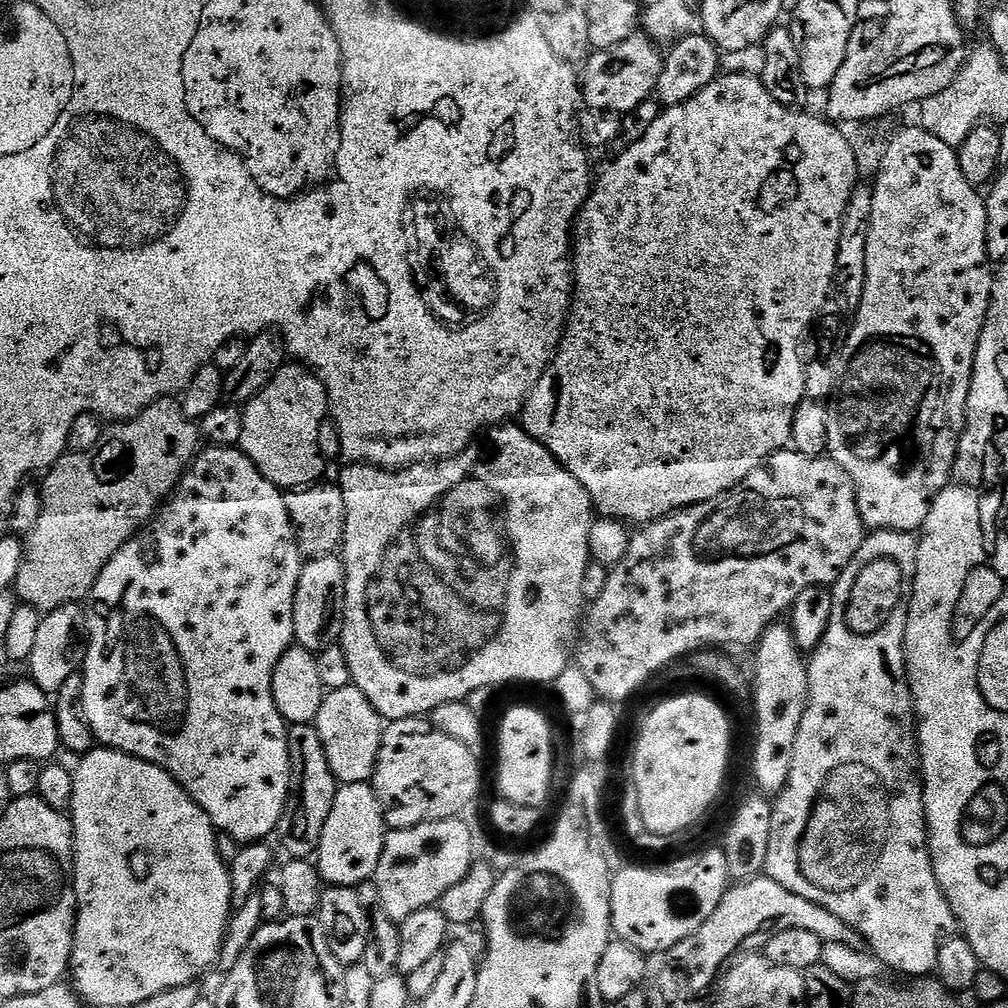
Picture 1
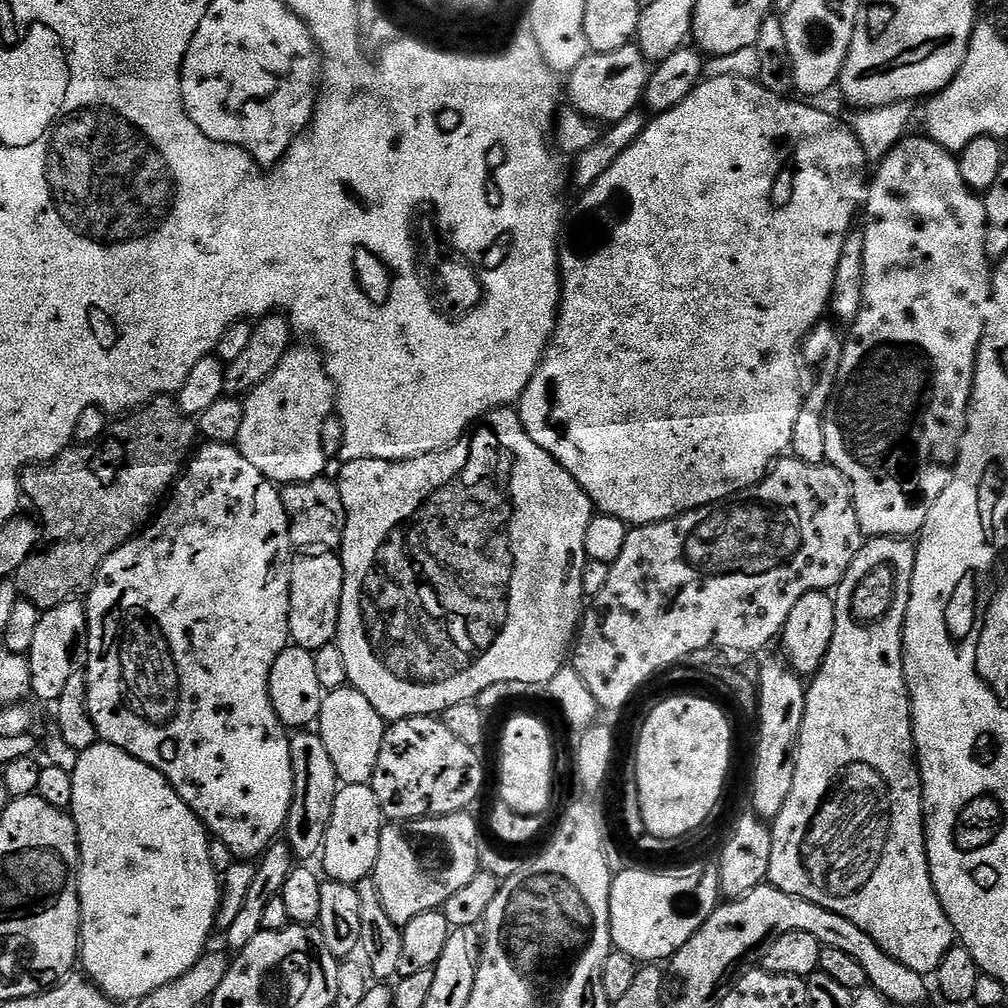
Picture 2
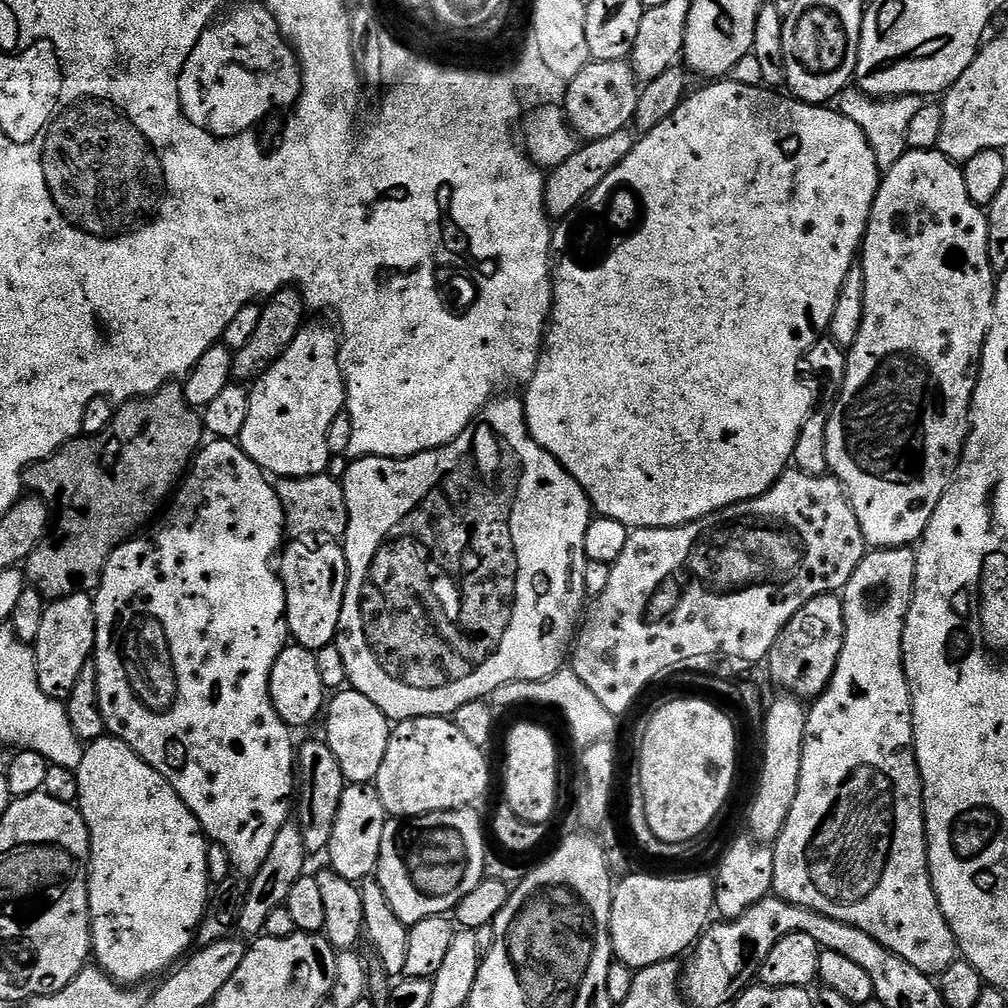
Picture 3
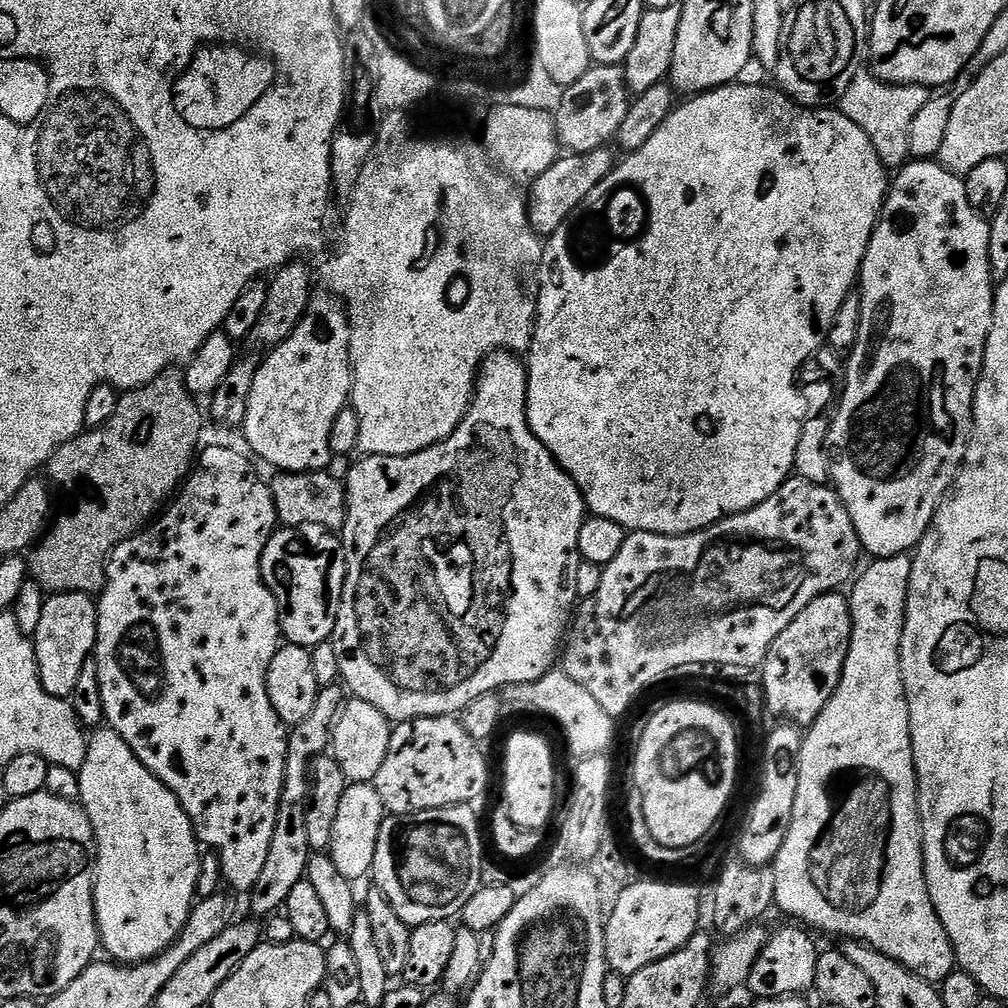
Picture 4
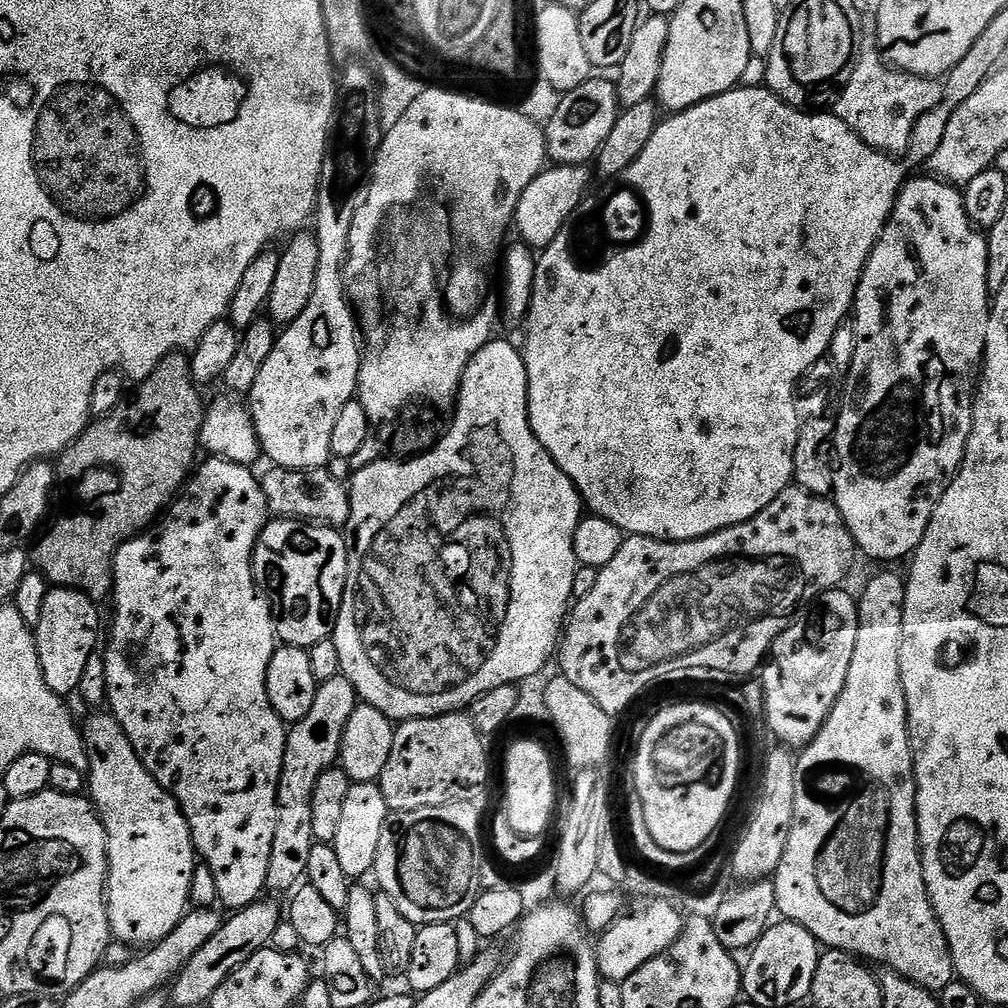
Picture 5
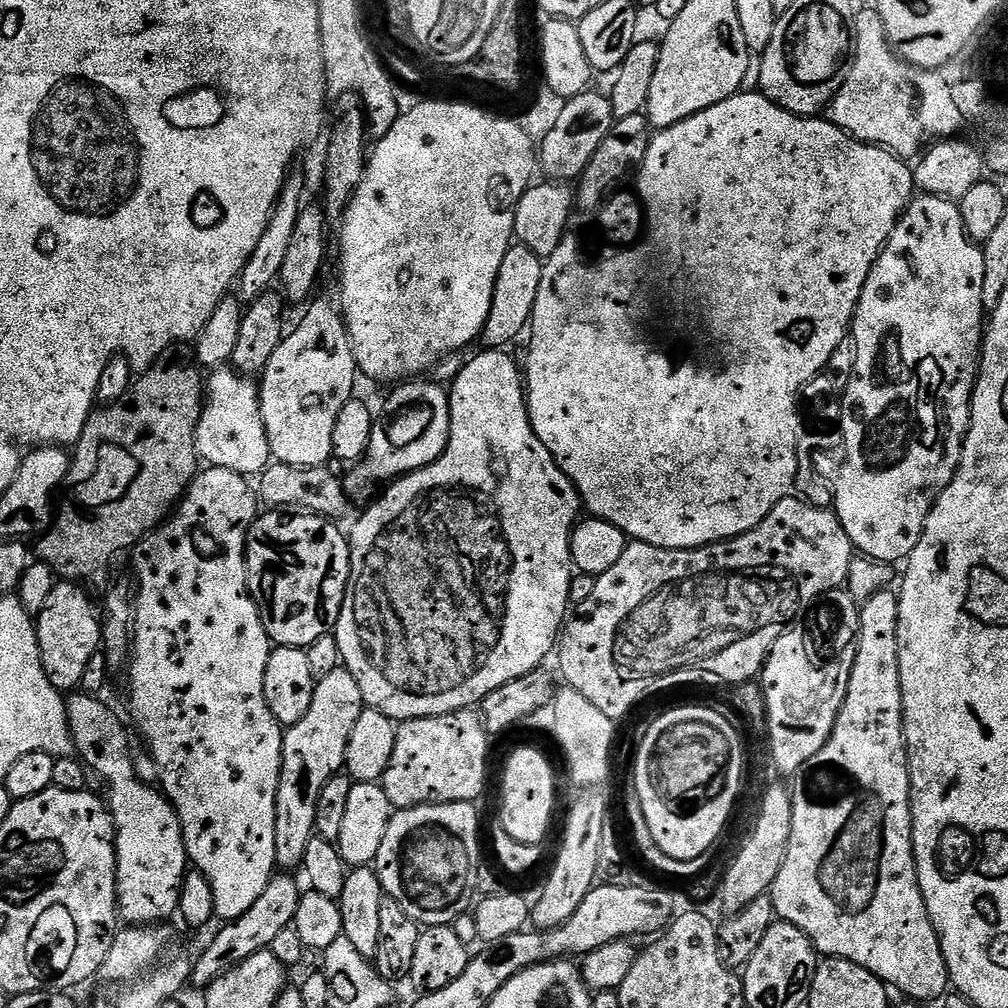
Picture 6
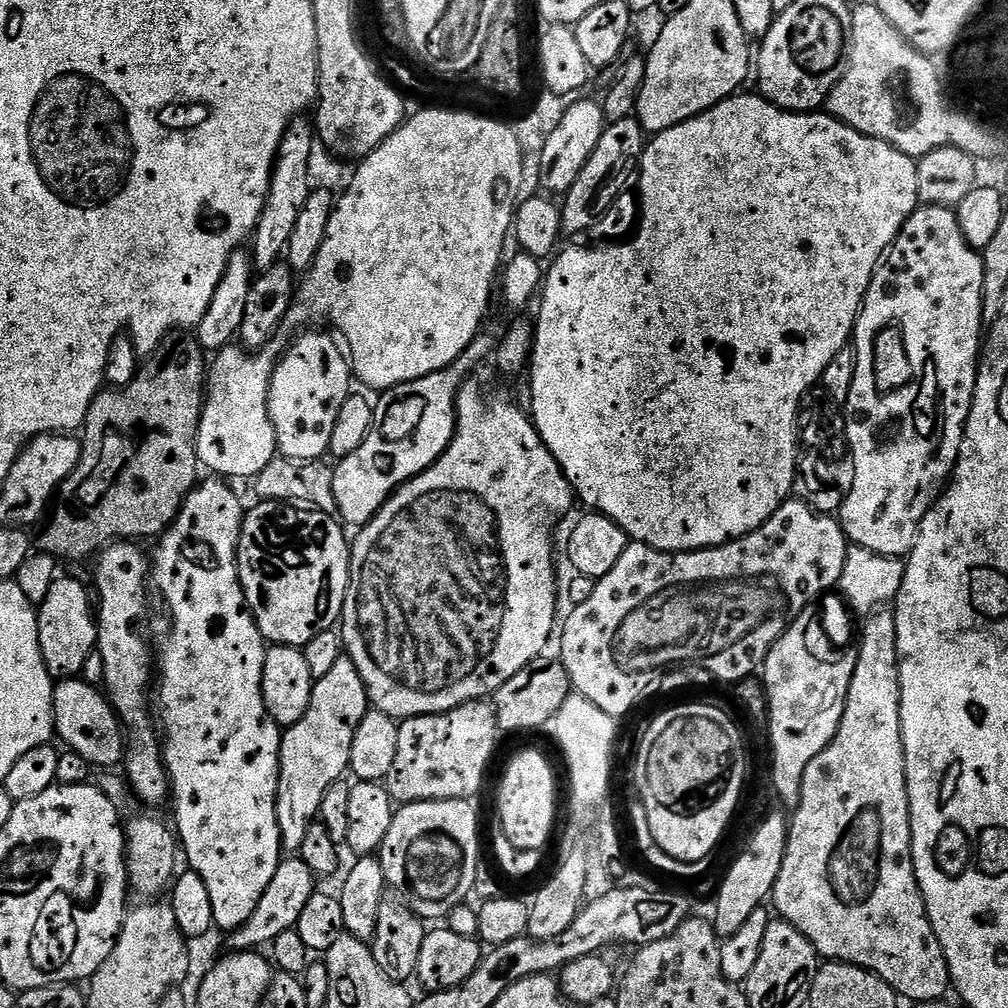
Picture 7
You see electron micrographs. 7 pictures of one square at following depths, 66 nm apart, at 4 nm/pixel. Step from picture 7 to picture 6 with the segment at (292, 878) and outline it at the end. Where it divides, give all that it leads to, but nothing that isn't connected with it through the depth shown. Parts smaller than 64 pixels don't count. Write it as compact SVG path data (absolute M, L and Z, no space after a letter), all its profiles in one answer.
M273 875L266 890L262 890L262 898L258 898L258 902L254 902L254 906L250 906L250 910L246 910L242 918L227 921L210 948L195 957L192 965L191 983L193 985L210 985L226 970L250 958L250 954L258 954L271 949L274 934L278 934L278 930L289 927L295 921L298 902L302 895L302 888L299 888L288 876L291 875Z

